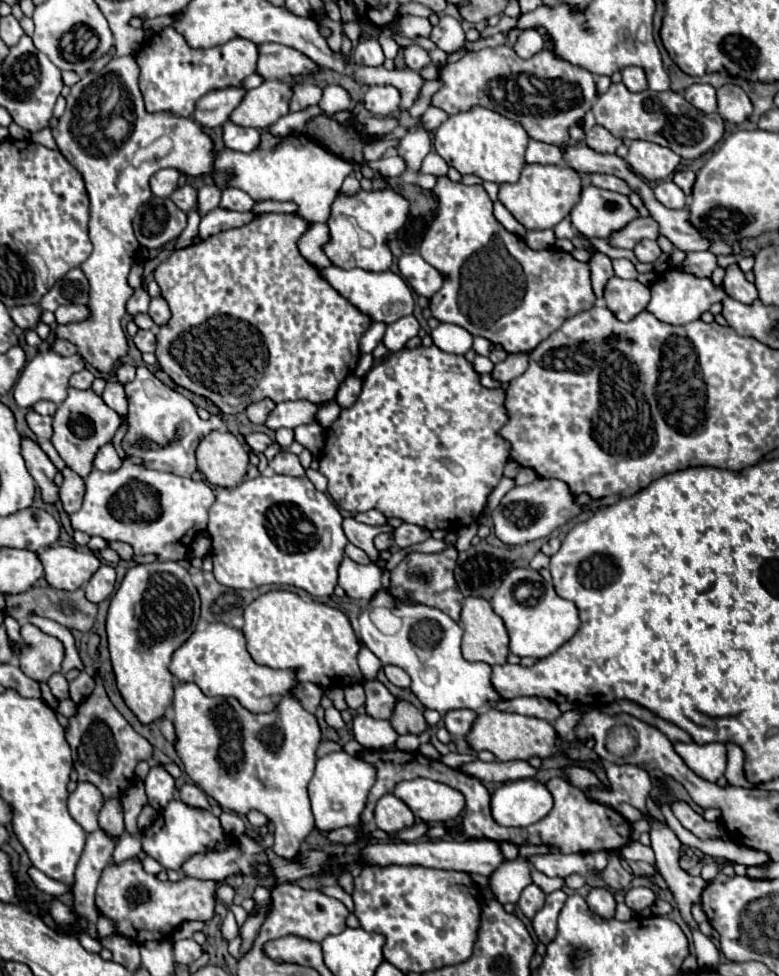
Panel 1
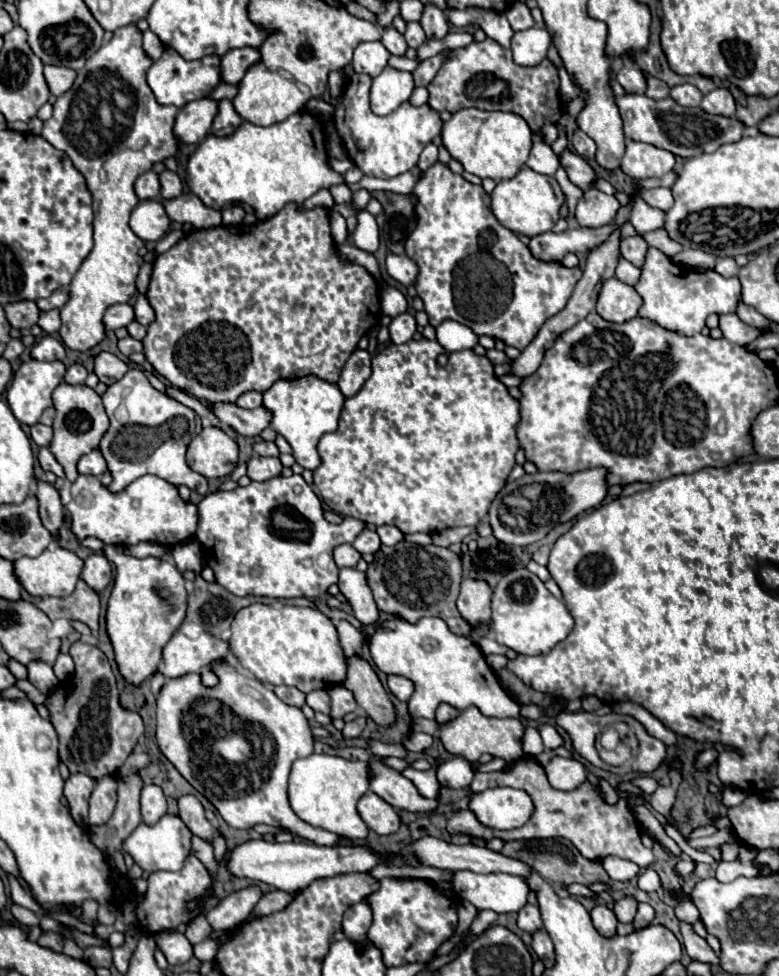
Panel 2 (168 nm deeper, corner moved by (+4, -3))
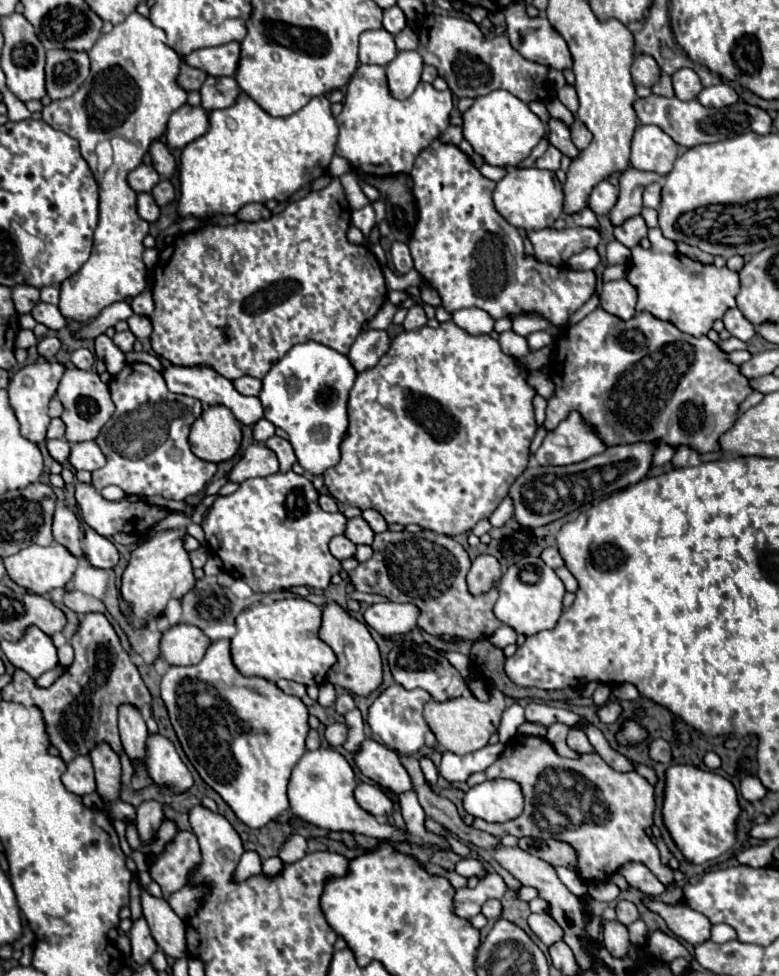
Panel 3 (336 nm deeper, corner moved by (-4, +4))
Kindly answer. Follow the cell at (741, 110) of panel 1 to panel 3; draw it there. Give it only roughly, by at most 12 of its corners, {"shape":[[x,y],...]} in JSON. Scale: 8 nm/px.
{"shape":[[720,83],[702,89],[704,107],[726,107],[738,101],[732,85]]}

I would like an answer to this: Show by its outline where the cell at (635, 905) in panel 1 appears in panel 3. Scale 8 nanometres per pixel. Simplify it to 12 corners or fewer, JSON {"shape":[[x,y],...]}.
{"shape":[[618,901],[616,919],[630,925],[640,911],[630,901]]}

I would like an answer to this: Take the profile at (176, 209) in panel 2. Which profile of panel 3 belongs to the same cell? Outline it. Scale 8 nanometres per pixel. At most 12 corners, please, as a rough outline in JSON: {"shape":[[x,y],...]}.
{"shape":[[162,179],[152,189],[152,197],[160,207],[176,199],[176,189]]}

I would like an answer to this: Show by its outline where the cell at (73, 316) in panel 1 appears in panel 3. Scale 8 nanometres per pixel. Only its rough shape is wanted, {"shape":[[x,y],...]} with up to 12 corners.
{"shape":[[38,303],[32,317],[52,331],[66,325],[56,305]]}

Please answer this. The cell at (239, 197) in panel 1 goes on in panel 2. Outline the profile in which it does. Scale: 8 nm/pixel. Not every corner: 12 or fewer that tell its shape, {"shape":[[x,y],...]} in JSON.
{"shape":[[240,206],[222,212],[224,226],[240,226],[246,216]]}

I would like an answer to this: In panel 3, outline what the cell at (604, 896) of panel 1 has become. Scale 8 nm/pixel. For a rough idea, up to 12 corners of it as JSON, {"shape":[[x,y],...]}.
{"shape":[[618,919],[602,925],[602,939],[614,957],[630,949],[628,929]]}

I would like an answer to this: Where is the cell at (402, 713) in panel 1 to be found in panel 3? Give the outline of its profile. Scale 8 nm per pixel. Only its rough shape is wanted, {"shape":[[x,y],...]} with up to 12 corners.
{"shape":[[324,607],[320,639],[336,653],[334,687],[368,697],[382,659],[366,625]]}

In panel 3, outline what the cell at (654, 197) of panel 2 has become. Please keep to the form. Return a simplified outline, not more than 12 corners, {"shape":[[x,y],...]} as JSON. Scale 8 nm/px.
{"shape":[[662,185],[644,189],[644,207],[658,209],[662,201]]}

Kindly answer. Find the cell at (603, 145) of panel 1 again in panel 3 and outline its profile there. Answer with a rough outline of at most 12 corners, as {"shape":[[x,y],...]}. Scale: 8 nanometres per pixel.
{"shape":[[574,121],[570,127],[572,141],[578,149],[586,149],[592,133],[584,123]]}

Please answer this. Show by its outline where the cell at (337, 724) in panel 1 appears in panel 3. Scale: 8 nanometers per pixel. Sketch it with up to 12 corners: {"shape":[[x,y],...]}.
{"shape":[[326,681],[320,687],[318,703],[330,707],[336,693],[334,685]]}

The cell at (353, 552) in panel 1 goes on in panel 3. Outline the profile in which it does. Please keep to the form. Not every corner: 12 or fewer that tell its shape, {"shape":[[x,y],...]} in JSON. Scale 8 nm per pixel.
{"shape":[[344,537],[330,541],[330,553],[336,559],[354,557],[356,545]]}

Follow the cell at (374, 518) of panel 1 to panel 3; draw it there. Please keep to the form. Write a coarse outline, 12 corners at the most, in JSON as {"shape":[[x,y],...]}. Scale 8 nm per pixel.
{"shape":[[294,471],[240,483],[200,527],[252,591],[326,589],[342,513]]}

